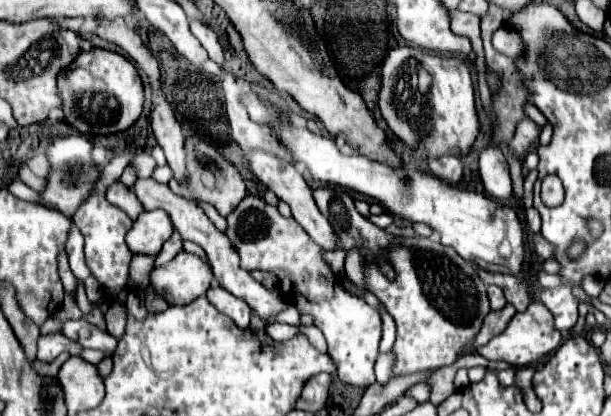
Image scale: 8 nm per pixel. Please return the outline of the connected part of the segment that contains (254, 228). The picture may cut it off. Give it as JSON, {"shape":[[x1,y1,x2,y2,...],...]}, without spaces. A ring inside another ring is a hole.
{"shape":[[248,194,234,212,230,212,226,216,226,236,230,238,234,250,240,256,240,266,244,270,266,270,276,274,282,296,292,302,300,314,310,314,314,318,314,326,318,326,328,342,328,354,334,360,334,364,338,366,338,378,348,384,348,386,370,386,376,382,374,378,374,364,378,358,378,344,382,338,382,322,380,322,380,314,368,306,364,300,348,294,342,284,338,282,338,278,334,276,330,264,324,260,324,250,322,246,318,246,304,230,302,226,298,226,298,222,294,218,284,218,276,206,270,206,266,200,262,200,260,196]]}

